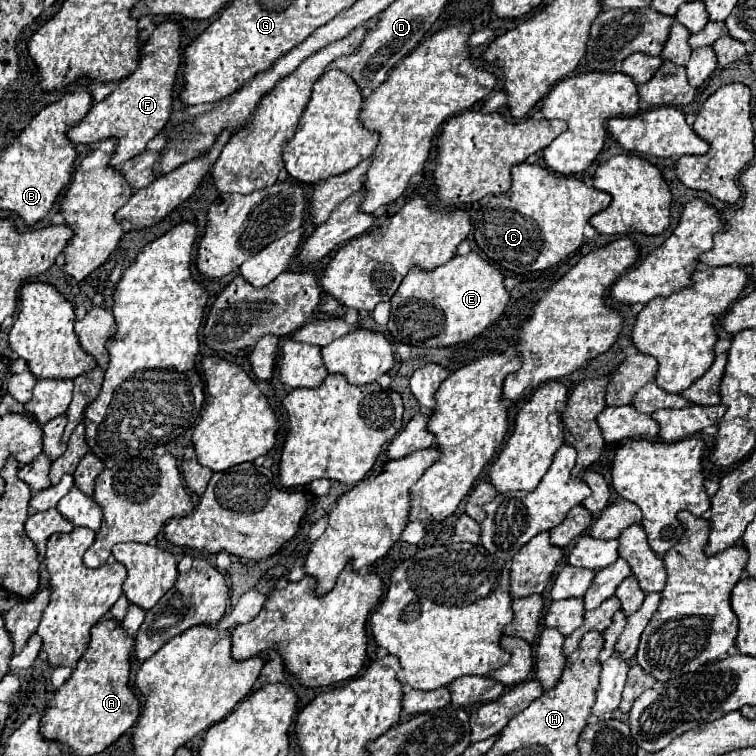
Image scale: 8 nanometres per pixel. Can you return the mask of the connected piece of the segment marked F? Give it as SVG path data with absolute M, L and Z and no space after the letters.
M164 21L156 27L156 31L146 41L140 65L138 69L122 79L122 83L100 103L94 103L88 115L68 131L68 137L80 145L80 143L94 143L108 137L118 137L116 153L112 155L110 163L114 167L122 165L126 159L142 153L146 149L146 143L164 129L170 113L172 113L172 101L174 101L174 85L176 85L176 73L180 71L180 43L182 43L184 29L176 21Z

